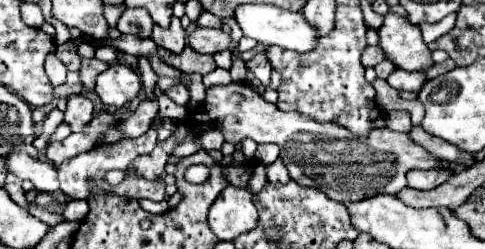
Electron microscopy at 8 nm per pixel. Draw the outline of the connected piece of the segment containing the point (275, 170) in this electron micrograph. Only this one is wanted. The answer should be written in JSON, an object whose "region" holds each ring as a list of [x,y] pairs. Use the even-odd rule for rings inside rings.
{"region":[[[278,158],[274,164],[266,166],[268,168],[268,182],[280,182],[280,184],[286,184],[290,180],[290,174],[284,166],[284,162]]]}

